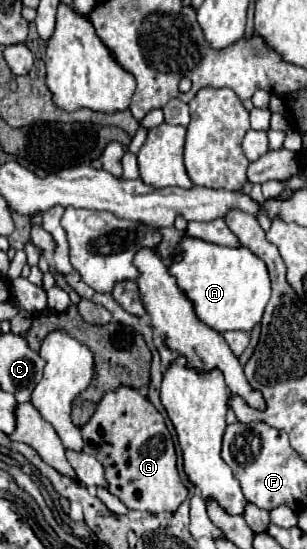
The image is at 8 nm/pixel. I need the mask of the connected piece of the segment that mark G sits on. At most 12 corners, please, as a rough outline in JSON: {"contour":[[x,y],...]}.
{"contour":[[132,387],[108,391],[84,453],[128,509],[188,497],[164,417]]}

